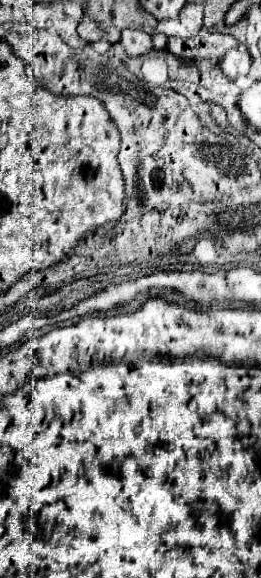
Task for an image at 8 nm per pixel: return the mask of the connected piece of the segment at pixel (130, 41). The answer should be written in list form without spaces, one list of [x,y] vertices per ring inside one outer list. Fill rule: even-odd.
[[[127,28],[123,32],[121,44],[123,44],[123,48],[127,50],[129,56],[143,56],[153,48],[151,36],[147,32],[143,32],[143,30],[133,30],[133,28]]]

